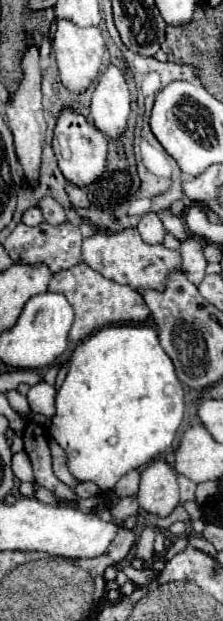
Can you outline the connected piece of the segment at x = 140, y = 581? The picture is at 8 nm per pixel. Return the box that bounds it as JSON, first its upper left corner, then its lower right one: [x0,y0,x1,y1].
[122,566,154,586]

